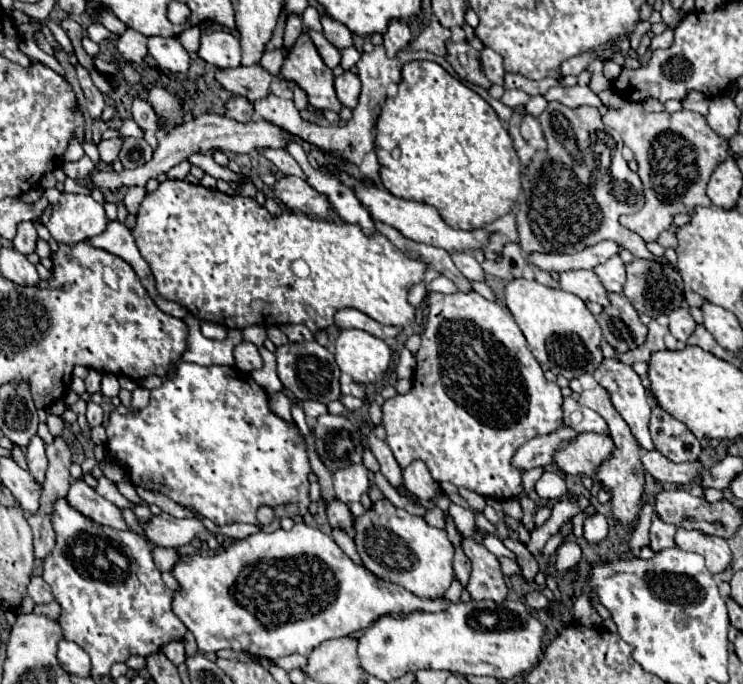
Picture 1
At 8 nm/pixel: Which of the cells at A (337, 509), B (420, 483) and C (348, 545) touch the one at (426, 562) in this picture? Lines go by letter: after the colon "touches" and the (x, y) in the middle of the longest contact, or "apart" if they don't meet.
A: touches (353, 527)
B: apart
C: touches (357, 551)

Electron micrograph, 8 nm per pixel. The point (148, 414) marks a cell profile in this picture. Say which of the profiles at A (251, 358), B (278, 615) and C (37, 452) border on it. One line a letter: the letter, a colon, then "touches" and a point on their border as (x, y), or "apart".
A: touches (241, 370)
B: touches (270, 532)
C: apart

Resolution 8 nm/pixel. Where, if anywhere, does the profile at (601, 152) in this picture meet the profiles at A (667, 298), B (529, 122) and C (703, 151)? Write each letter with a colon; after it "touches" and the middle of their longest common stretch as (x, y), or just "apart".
A: touches (653, 260)
B: touches (543, 135)
C: touches (635, 211)

